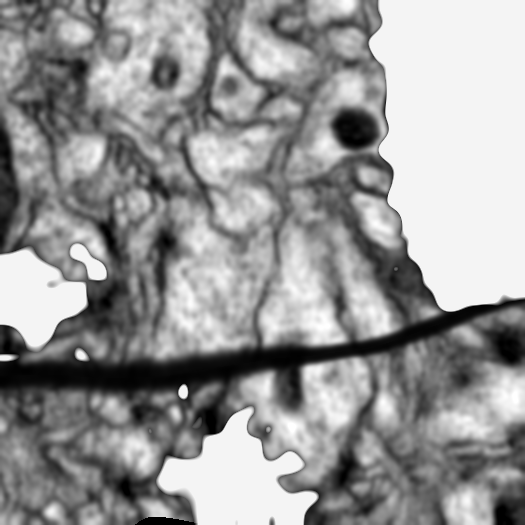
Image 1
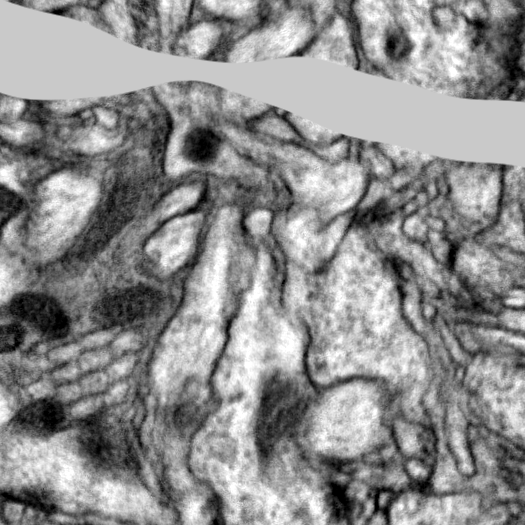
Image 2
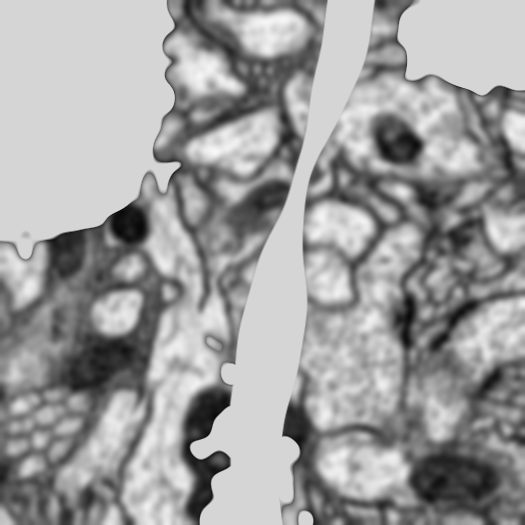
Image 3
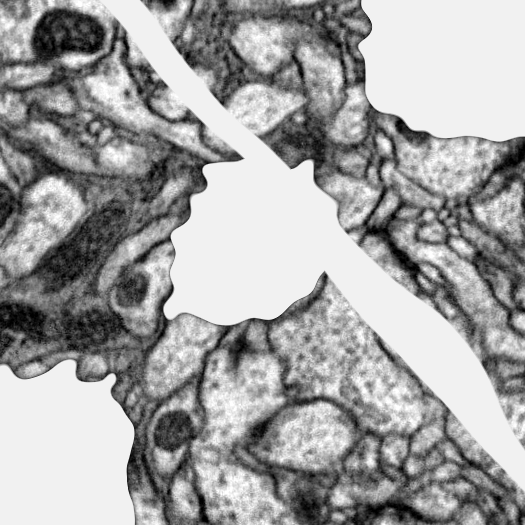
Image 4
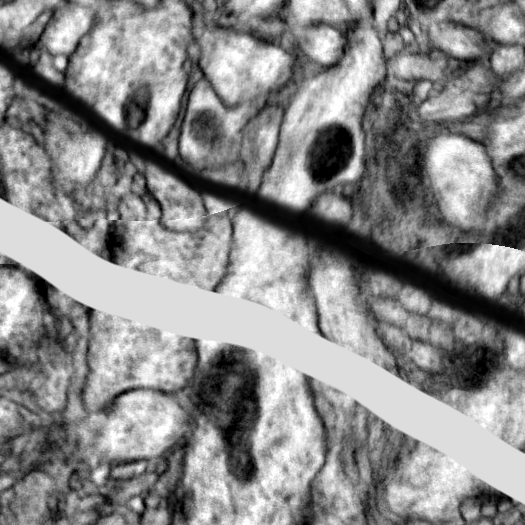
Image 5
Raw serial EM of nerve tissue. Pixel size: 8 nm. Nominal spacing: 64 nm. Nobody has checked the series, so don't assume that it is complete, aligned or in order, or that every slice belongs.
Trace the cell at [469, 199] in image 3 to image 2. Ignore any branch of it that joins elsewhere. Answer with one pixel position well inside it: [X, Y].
[353, 309]

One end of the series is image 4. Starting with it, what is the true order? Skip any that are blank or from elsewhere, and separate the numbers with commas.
4, 2, 1, 5, 3

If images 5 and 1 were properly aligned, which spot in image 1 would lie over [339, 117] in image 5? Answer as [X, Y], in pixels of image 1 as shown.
[361, 104]

